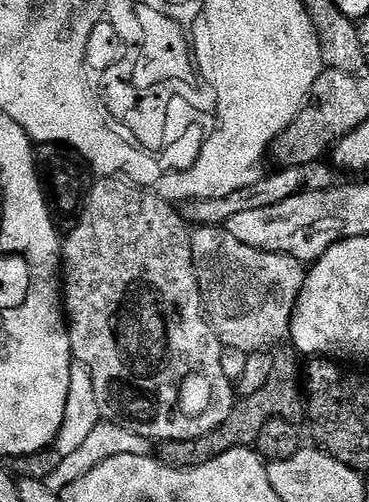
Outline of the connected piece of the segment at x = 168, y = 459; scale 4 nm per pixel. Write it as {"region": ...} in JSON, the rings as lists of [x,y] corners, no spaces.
{"region":[[[292,349],[280,350],[276,351],[278,354],[274,356],[273,363],[269,366],[269,375],[266,376],[265,383],[254,394],[247,395],[242,402],[240,399],[233,406],[231,416],[219,428],[189,441],[157,442],[153,451],[157,461],[165,467],[180,470],[210,463],[216,456],[221,456],[225,452],[252,447],[267,420],[292,415],[293,397],[296,394],[298,397],[299,394],[299,366],[297,370],[299,358]]]}

